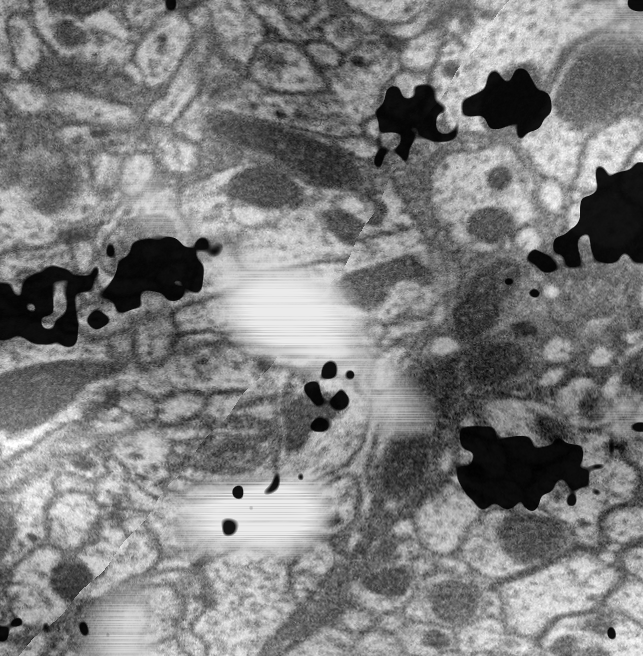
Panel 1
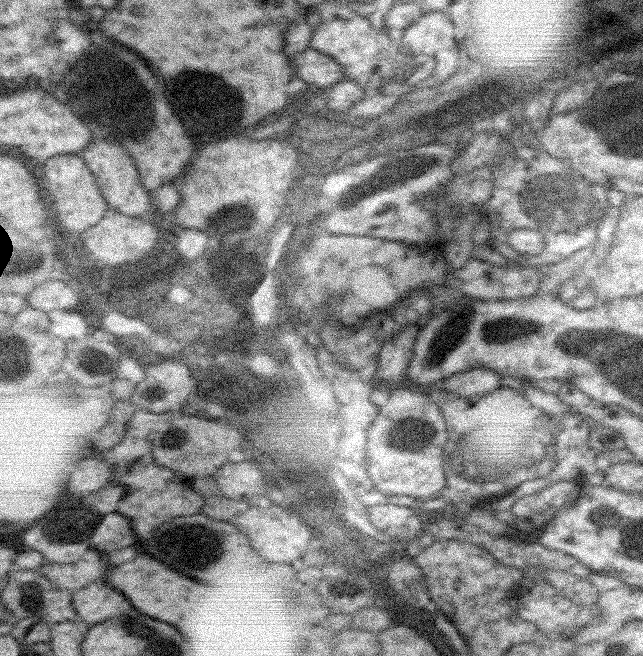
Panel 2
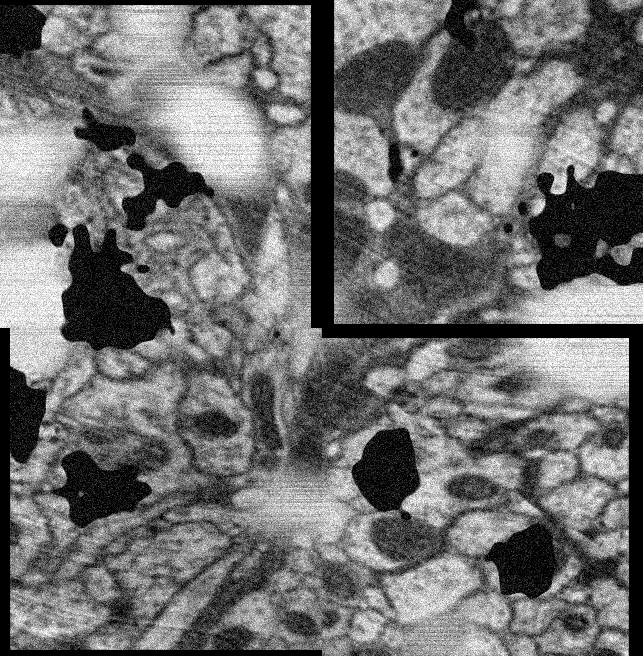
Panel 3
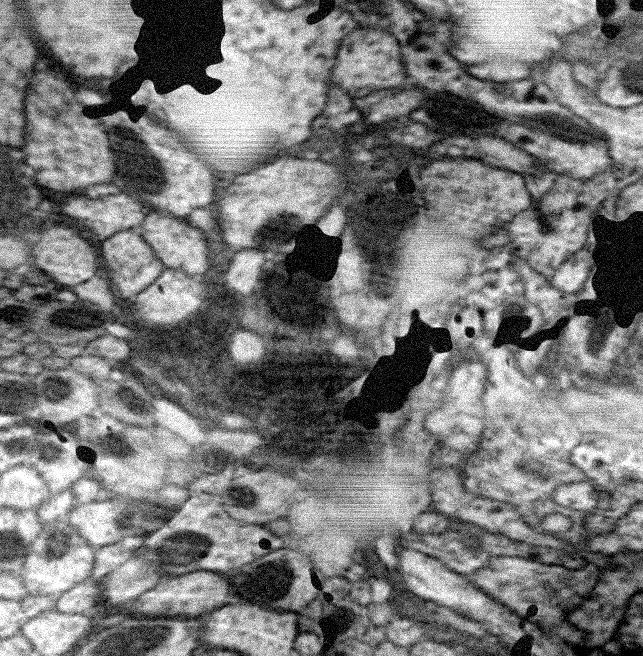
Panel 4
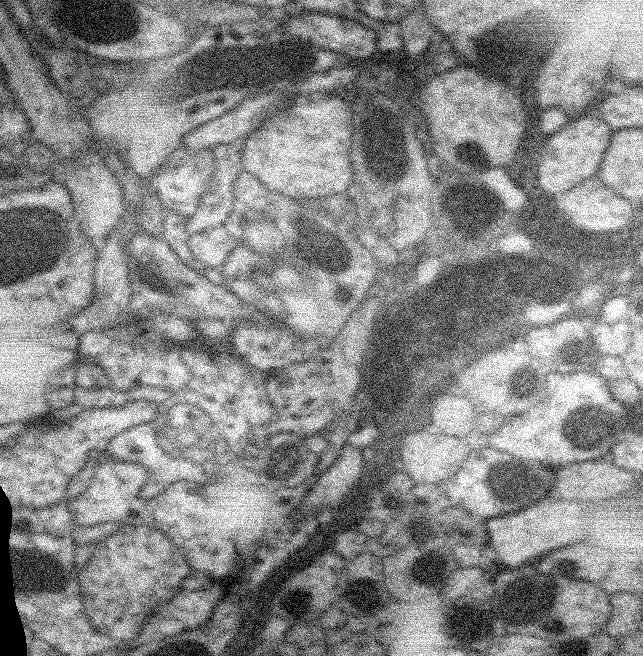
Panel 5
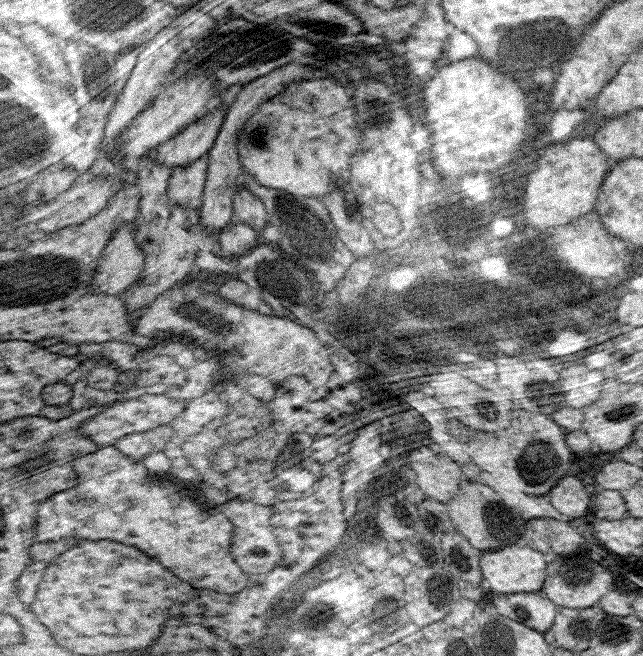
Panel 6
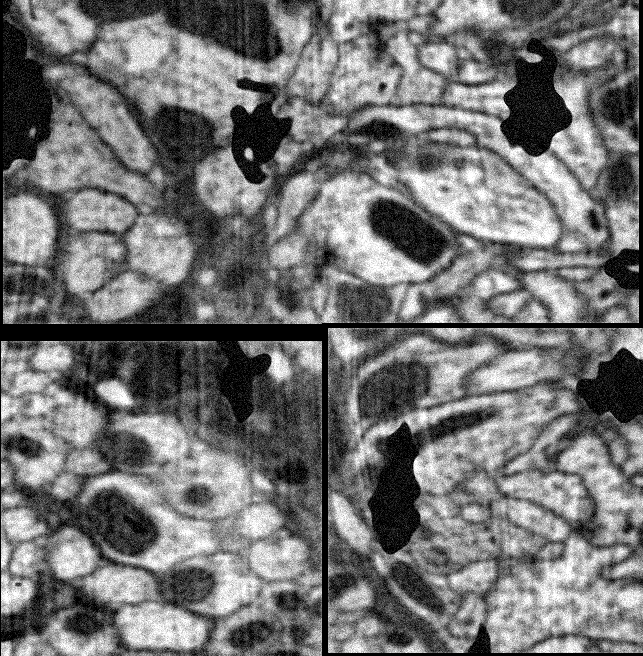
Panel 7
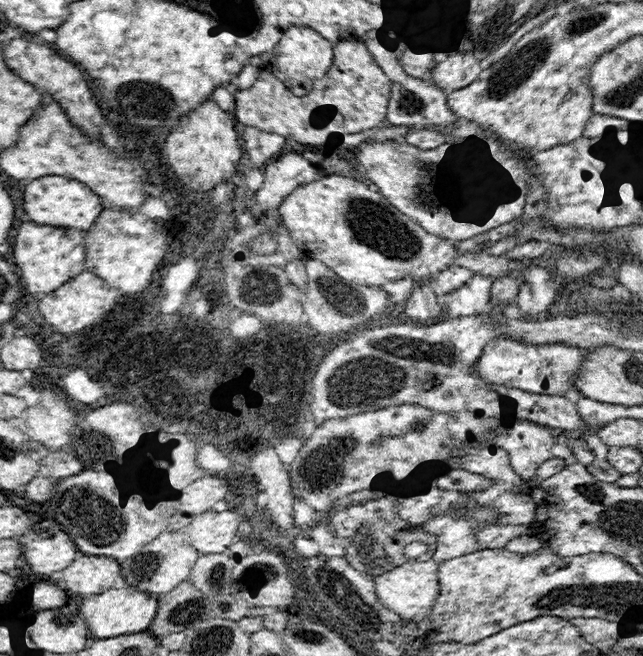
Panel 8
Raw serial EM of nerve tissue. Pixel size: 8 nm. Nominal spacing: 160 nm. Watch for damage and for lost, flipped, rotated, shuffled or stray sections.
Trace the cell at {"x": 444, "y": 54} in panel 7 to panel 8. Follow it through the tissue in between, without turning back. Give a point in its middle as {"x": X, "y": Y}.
{"x": 418, "y": 63}

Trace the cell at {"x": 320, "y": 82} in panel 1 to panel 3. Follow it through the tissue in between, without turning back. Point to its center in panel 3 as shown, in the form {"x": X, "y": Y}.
{"x": 115, "y": 45}

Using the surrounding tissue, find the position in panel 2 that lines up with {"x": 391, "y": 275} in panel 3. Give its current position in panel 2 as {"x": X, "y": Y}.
{"x": 183, "y": 295}

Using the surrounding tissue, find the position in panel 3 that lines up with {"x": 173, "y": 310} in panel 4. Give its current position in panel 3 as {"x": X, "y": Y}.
{"x": 448, "y": 234}

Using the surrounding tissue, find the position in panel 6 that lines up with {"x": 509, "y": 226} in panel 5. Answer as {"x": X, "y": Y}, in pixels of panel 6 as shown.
{"x": 493, "y": 256}

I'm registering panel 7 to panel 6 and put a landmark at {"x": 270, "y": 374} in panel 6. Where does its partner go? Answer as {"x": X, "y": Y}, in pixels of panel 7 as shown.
{"x": 428, "y": 467}

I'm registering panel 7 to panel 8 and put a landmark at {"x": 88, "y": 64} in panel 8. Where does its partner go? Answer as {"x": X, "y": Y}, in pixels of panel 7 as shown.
{"x": 119, "y": 84}

